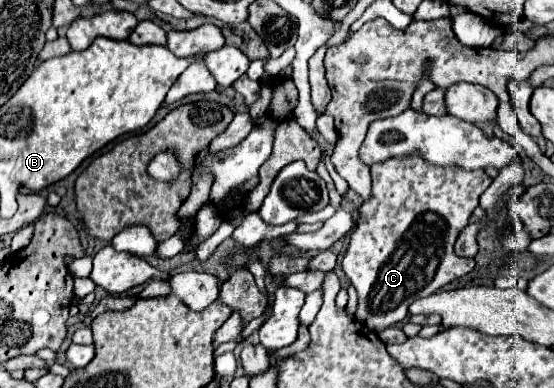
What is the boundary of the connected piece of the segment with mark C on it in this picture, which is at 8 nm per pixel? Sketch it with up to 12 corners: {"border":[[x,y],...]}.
{"border":[[370,167],[342,269],[378,333],[475,268],[454,241],[492,179]]}

